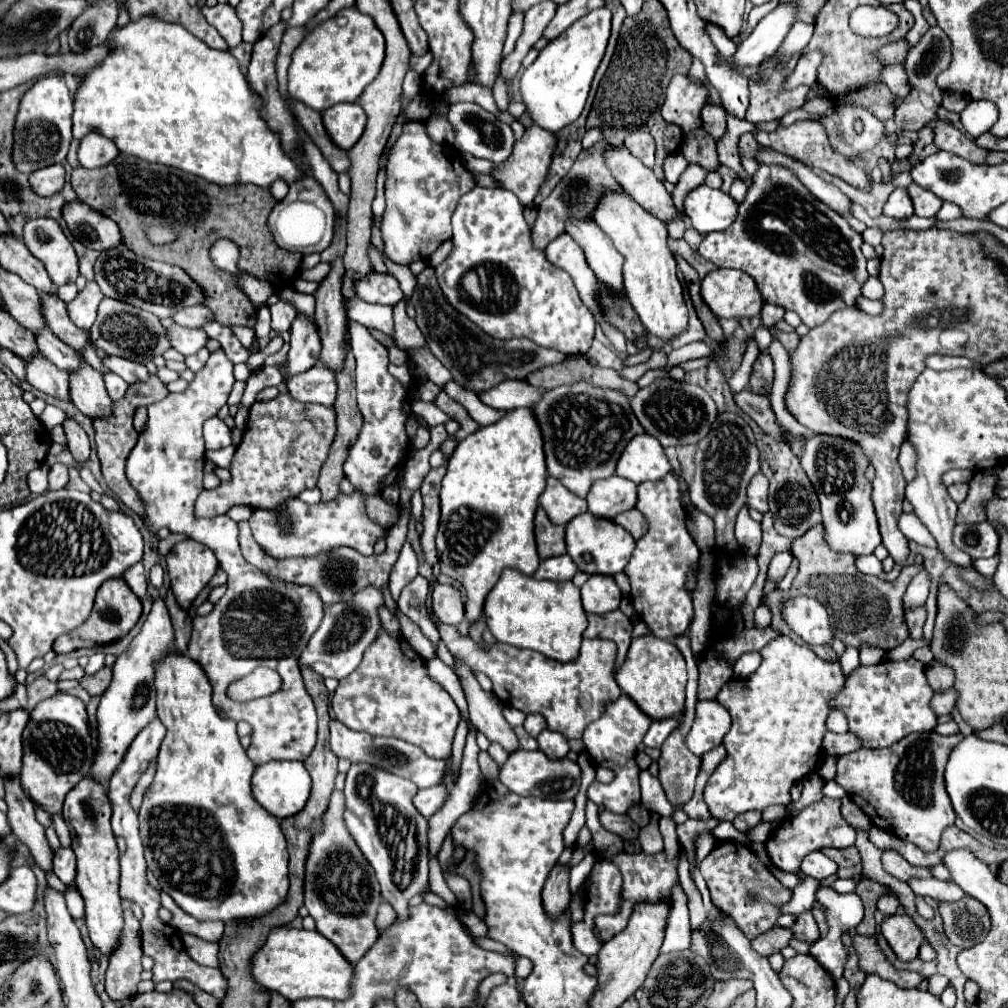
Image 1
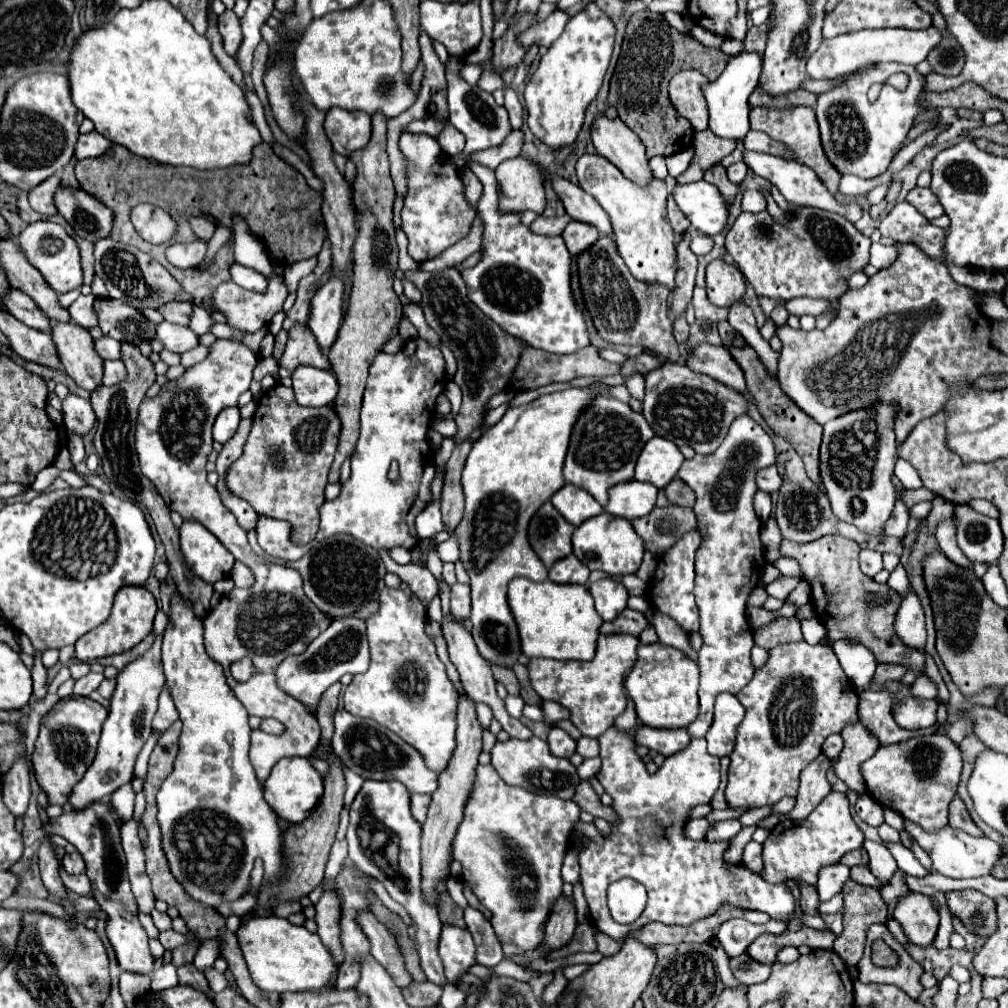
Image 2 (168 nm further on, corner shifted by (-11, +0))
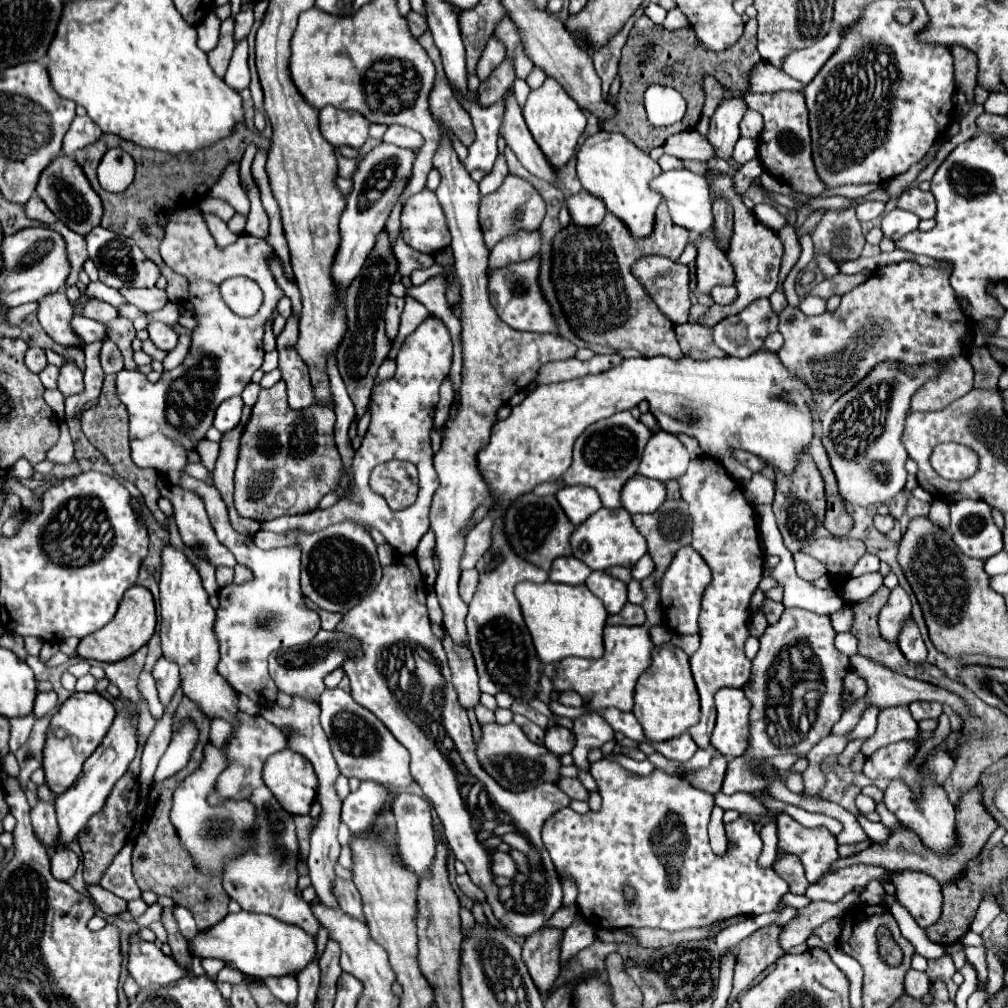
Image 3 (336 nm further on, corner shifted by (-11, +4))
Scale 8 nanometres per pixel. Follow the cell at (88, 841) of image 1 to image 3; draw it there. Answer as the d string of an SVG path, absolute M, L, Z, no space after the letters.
M138 933L130 935L128 973L140 987L168 985L186 975L172 957L166 957L154 943L140 939Z

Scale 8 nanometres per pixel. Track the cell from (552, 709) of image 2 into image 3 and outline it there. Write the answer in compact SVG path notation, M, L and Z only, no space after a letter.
M564 691L564 693L560 693L558 703L566 705L566 707L582 707L582 699L580 699L580 695L578 695L578 693L572 693L572 691Z

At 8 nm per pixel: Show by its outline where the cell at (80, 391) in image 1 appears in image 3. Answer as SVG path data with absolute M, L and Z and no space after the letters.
M62 291L52 293L50 297L44 297L40 301L38 321L42 329L48 333L48 337L52 337L62 347L82 347L84 349L84 341L76 337L70 325L72 317L74 317L72 303L66 299Z

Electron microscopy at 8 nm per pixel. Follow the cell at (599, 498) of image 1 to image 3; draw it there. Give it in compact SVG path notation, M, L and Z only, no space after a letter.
M634 475L620 493L622 507L636 515L636 513L652 513L656 511L666 499L666 487L662 481L648 479L644 475Z

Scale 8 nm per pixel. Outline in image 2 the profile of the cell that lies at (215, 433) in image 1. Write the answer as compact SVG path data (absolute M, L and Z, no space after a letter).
M238 407L224 409L214 423L214 441L226 443L230 437L234 437L238 423L240 423L240 409Z

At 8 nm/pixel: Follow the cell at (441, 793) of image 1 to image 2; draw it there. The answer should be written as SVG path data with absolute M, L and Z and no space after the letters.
M414 793L414 795L410 797L412 817L416 817L416 821L424 823L424 821L426 821L426 811L428 811L428 805L430 805L430 795L420 795L420 793Z

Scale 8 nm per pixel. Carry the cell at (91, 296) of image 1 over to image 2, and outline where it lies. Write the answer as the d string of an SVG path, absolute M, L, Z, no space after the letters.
M80 295L70 307L68 307L68 313L72 317L72 321L76 321L78 325L82 325L84 329L88 327L96 327L98 325L98 319L96 319L96 313L94 313L94 295Z

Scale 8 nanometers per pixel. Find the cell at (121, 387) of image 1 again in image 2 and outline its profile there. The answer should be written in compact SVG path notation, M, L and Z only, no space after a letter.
M104 361L104 385L116 385L126 377L126 369L122 361Z

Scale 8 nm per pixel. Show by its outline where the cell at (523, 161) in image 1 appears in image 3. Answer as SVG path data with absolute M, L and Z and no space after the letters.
M508 173L494 193L484 195L480 199L480 225L484 231L486 247L492 249L496 241L506 237L508 233L516 233L516 229L538 229L544 215L546 215L546 203L540 197L540 193L532 189L532 185L528 185L526 179Z

